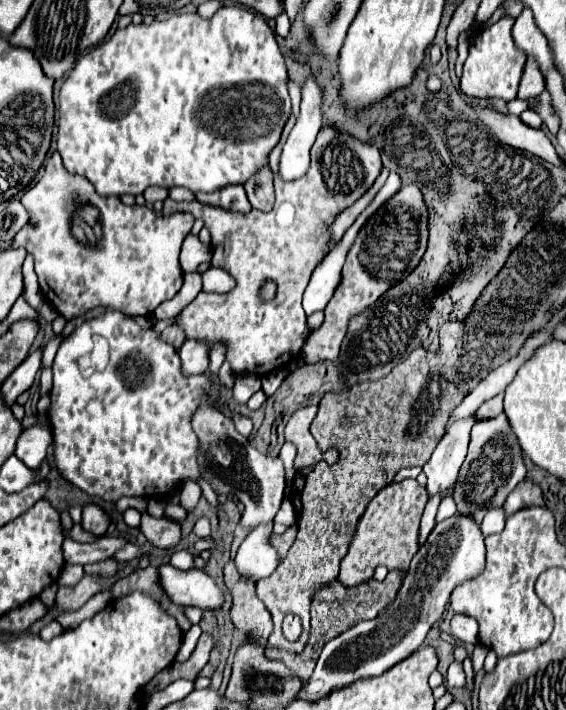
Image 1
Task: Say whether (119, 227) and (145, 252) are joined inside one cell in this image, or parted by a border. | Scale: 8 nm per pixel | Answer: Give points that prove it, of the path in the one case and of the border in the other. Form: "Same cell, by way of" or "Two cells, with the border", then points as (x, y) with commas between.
Same cell, by way of (130, 241)

